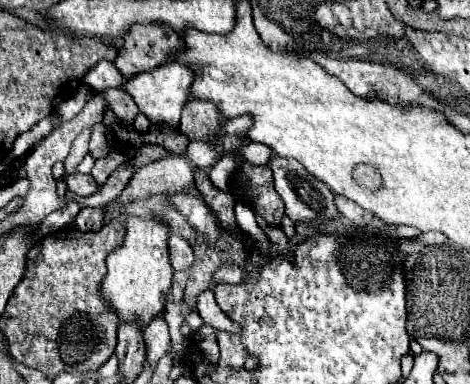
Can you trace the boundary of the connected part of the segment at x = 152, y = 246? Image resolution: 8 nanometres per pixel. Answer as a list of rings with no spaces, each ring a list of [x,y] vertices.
[[[128,216],[126,236],[122,248],[116,248],[106,258],[108,274],[102,282],[102,296],[110,302],[112,310],[120,316],[120,322],[136,320],[146,326],[150,318],[158,316],[166,306],[166,296],[172,288],[172,266],[168,254],[170,228],[162,218],[138,218]]]

